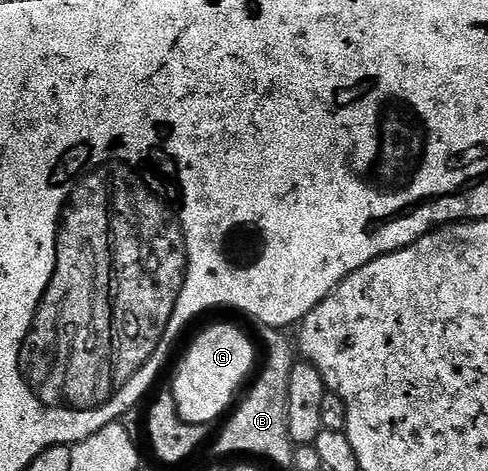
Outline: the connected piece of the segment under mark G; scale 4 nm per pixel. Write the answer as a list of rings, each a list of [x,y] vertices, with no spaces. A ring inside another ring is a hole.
[[[218,323],[215,327],[200,332],[195,337],[194,344],[187,349],[186,356],[179,361],[178,372],[174,375],[172,390],[180,417],[189,423],[207,425],[213,424],[213,419],[221,420],[231,410],[239,394],[238,386],[246,378],[247,380],[251,378],[255,370],[253,367],[254,347],[240,328]],[[250,370],[252,370],[251,375]],[[234,394],[236,394],[235,399]]]

